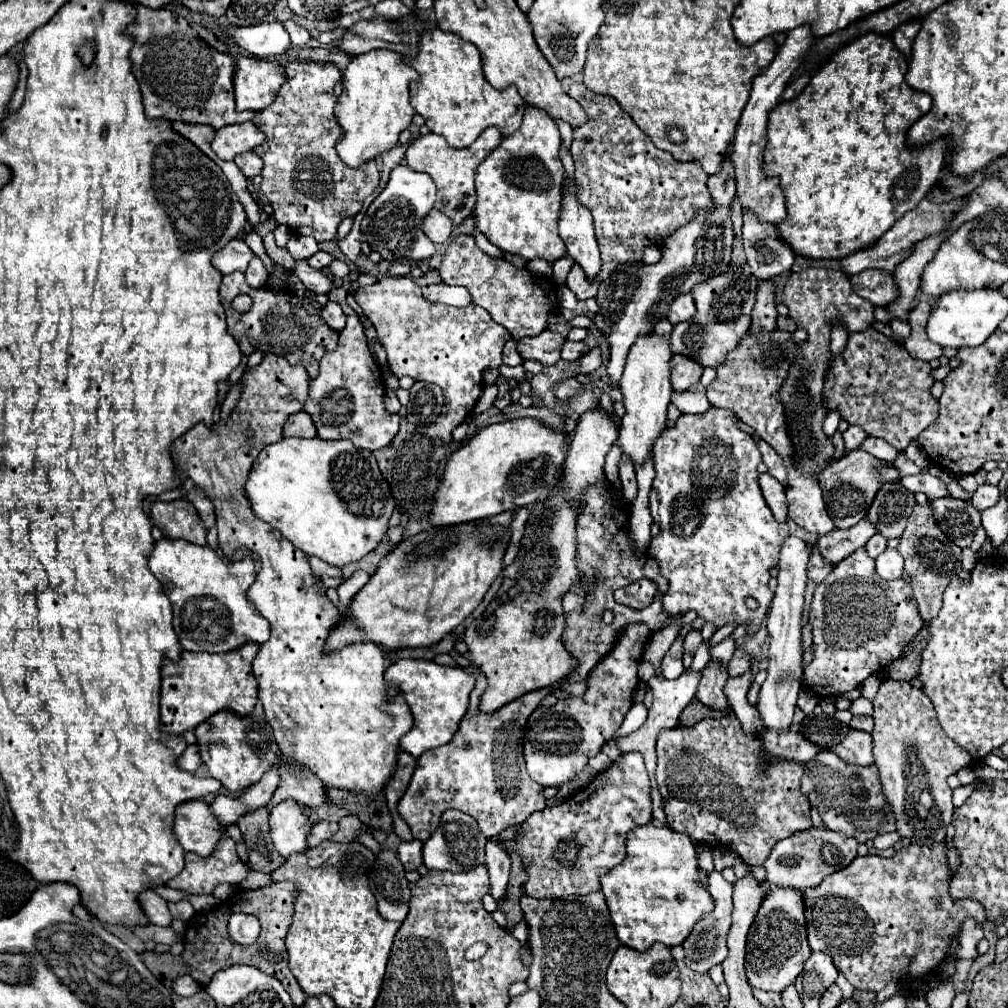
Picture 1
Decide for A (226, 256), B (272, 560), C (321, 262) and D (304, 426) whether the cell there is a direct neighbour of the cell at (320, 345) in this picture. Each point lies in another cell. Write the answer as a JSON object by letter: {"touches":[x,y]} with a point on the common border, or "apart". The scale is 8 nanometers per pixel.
{"A":{"touches":[233,272]},"B":{"touches":[290,363]},"C":"apart","D":"apart"}

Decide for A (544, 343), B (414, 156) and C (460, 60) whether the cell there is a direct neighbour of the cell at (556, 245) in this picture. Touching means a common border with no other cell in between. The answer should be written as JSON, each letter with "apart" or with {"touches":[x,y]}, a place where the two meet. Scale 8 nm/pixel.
{"A":"apart","B":{"touches":[474,175]},"C":{"touches":[519,126]}}

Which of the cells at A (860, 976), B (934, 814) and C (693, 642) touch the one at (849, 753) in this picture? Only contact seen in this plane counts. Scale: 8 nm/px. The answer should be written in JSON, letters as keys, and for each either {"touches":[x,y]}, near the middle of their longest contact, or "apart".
{"A":"apart","B":{"touches":[872,747]},"C":"apart"}

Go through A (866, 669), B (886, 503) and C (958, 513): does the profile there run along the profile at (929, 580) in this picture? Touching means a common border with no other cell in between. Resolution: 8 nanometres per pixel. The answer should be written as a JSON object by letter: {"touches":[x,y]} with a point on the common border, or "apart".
{"A":{"touches":[914,599]},"B":{"touches":[906,520]},"C":{"touches":[942,530]}}

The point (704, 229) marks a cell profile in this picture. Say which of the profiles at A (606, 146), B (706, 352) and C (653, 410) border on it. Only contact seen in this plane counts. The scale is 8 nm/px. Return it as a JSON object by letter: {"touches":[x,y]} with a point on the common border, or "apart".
{"A":{"touches":[695,212]},"B":{"touches":[709,278]},"C":{"touches":[627,355]}}

